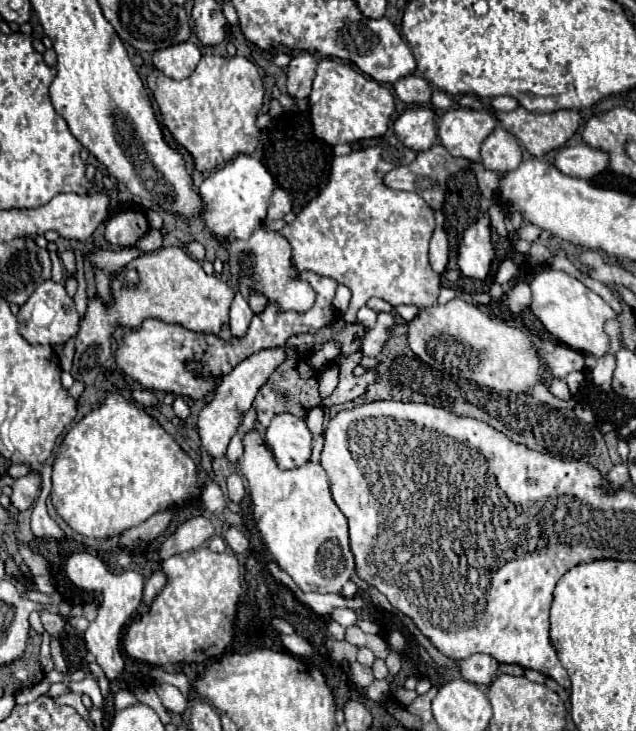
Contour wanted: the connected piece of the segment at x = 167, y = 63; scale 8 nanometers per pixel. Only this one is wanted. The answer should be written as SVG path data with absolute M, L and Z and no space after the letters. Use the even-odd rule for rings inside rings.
M183 42L179 46L157 50L153 54L153 66L161 70L167 78L175 80L191 76L199 60L201 60L201 48L195 42Z

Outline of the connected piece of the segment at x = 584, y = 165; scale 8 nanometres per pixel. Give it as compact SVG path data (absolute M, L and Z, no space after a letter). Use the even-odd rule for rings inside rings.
M587 144L565 146L555 156L555 168L575 178L593 178L601 174L605 166L607 166L607 154L601 150L593 150Z

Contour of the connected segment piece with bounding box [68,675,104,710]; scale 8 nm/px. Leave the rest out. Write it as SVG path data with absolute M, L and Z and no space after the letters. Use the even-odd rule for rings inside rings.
M87 675L87 677L80 682L70 681L68 683L69 689L78 694L87 694L91 698L93 705L102 710L104 699L101 695L100 688L98 687L98 681L94 678L93 675Z

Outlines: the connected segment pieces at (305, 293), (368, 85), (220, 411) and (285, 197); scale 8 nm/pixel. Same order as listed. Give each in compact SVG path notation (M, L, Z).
M259 226L249 240L225 242L225 248L229 250L229 266L233 274L237 274L241 282L249 286L249 290L263 292L269 300L279 302L283 310L305 312L313 306L315 292L307 282L297 280L297 270L291 264L291 246L279 232L271 232Z
M323 58L317 66L317 76L309 96L309 112L313 132L327 144L351 144L363 138L383 136L389 128L389 118L395 112L395 100L389 88L353 70L353 66Z
M281 348L261 350L253 356L249 356L247 360L243 360L239 366L235 366L231 374L223 376L215 398L209 404L205 404L197 416L197 432L199 432L199 438L203 442L203 448L209 452L211 458L223 458L225 456L227 444L229 444L231 436L237 432L237 428L241 426L243 416L251 408L253 398L257 396L259 388L267 382L271 372L283 362L283 358L285 358L285 354Z
M275 188L271 198L269 198L269 214L267 214L267 218L277 220L277 218L283 218L287 212L291 212L289 194L285 190L281 190L281 188Z

